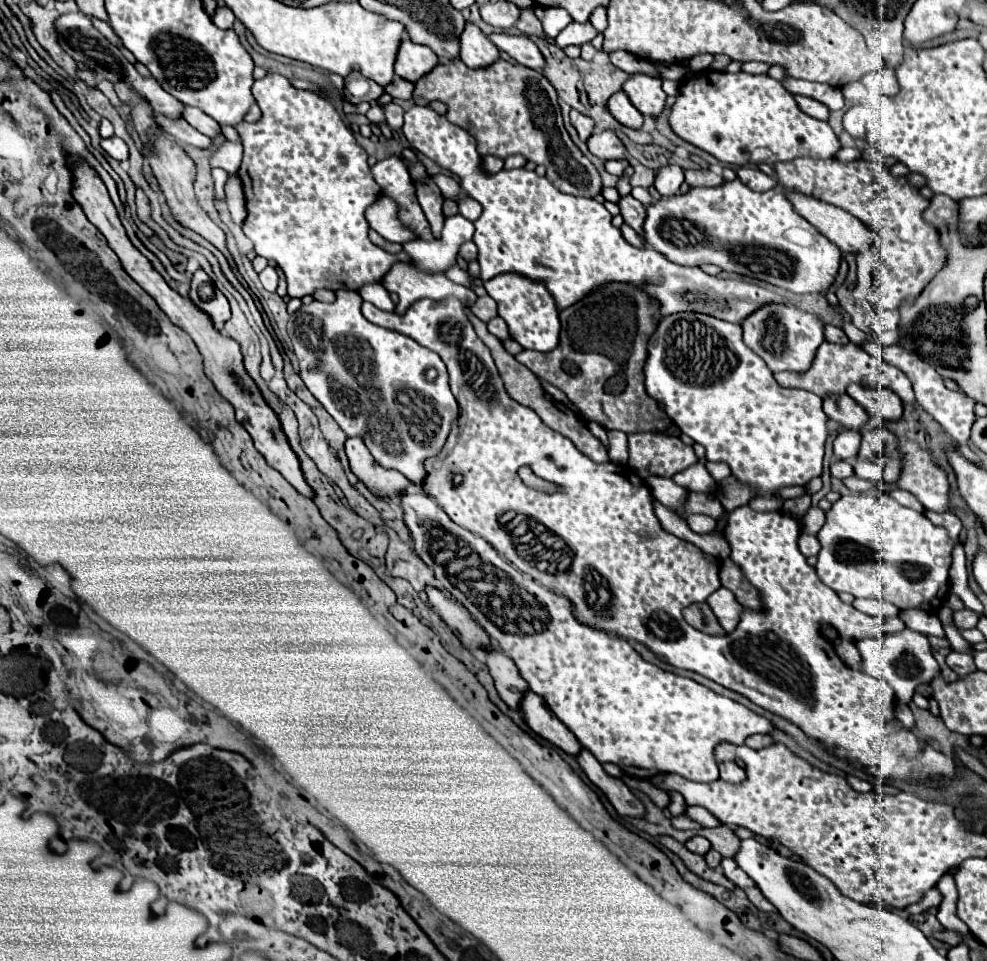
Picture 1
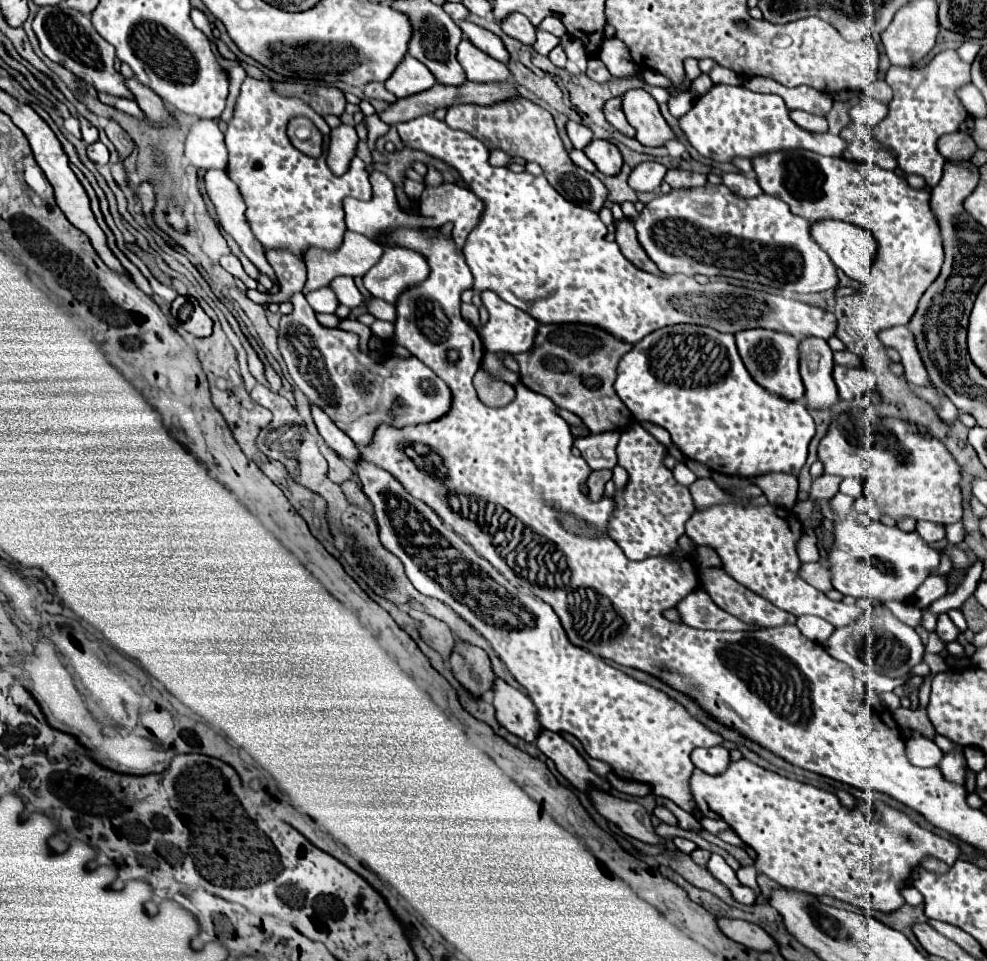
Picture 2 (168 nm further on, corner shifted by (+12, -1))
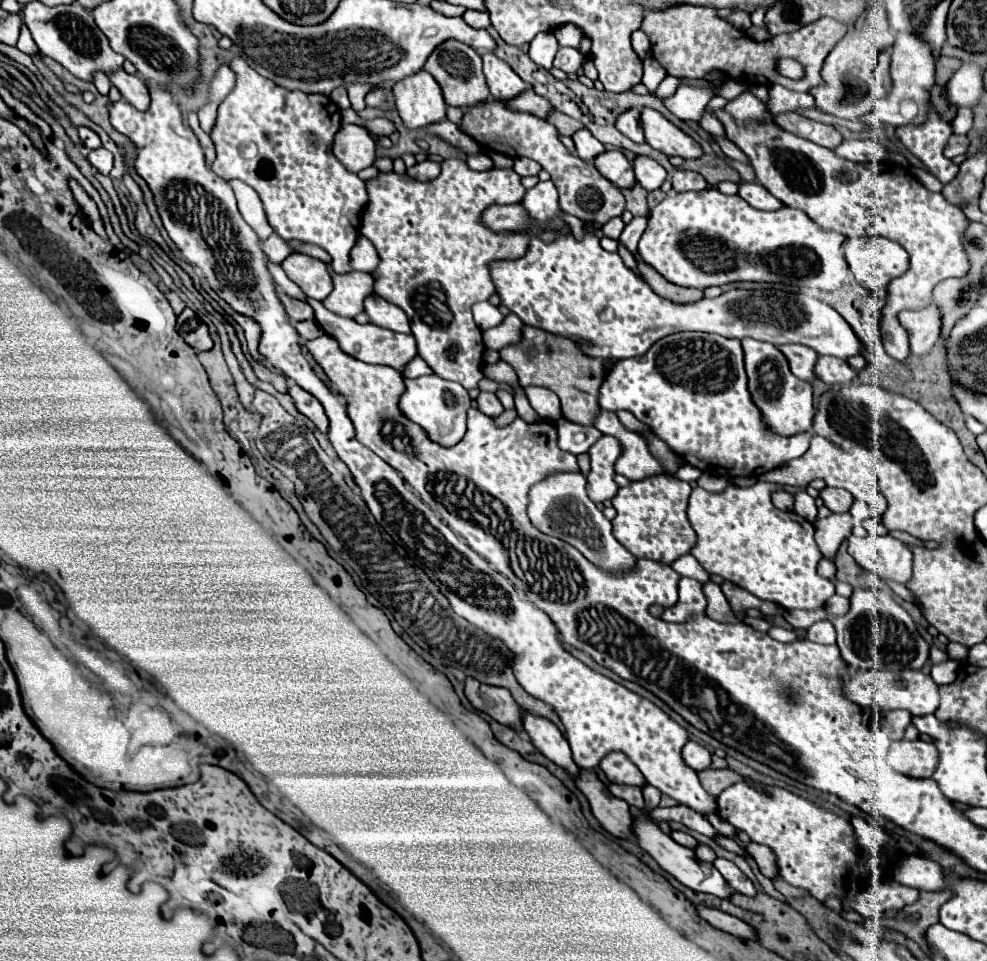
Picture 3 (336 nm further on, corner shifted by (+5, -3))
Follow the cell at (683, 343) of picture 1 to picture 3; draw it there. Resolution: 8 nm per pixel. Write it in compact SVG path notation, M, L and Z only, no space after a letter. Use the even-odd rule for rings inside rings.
M674 333L660 339L642 357L622 359L606 375L600 391L600 407L606 411L626 409L646 423L660 439L664 439L674 453L686 463L698 467L704 473L720 477L758 477L772 469L786 465L788 461L802 457L808 447L812 433L796 433L784 437L772 433L764 421L762 411L754 405L748 391L748 377L744 371L744 353L740 339L726 339L712 333Z

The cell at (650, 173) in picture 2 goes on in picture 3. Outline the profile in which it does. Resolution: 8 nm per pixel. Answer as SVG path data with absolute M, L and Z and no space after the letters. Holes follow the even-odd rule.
M644 155L636 157L634 173L636 173L636 181L646 191L656 191L666 181L666 169L662 165L658 165L656 161L652 161L650 157L644 157Z

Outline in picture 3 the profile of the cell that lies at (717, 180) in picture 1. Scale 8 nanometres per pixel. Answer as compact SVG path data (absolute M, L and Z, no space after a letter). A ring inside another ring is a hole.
M678 169L674 173L672 185L674 185L674 191L702 191L708 187L706 179L700 173L684 171L684 169Z

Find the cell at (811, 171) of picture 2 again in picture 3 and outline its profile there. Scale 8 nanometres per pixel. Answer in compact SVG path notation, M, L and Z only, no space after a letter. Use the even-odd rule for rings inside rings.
M726 123L726 137L736 143L748 157L750 165L756 173L756 179L784 205L790 205L794 209L804 211L812 221L816 221L824 231L838 231L846 237L862 237L862 235L874 235L874 237L886 237L890 241L900 243L906 253L910 255L910 267L904 275L892 279L888 283L888 297L880 319L880 333L884 341L884 349L894 359L904 361L908 351L908 335L906 329L898 323L898 311L902 309L924 309L932 303L932 289L946 277L962 277L968 271L968 259L962 247L962 233L966 229L966 215L960 207L948 203L942 193L930 193L922 183L914 179L914 175L894 163L894 167L880 163L854 163L846 161L842 157L836 157L830 149L820 147L808 139L796 137L778 125L774 127L762 127L762 131L738 131L734 123Z

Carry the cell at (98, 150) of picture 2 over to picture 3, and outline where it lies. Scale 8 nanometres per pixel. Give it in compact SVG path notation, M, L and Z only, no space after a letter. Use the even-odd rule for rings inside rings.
M104 147L90 151L90 153L88 153L88 161L90 161L100 173L104 173L104 175L108 175L108 173L112 171L112 153L106 151Z

